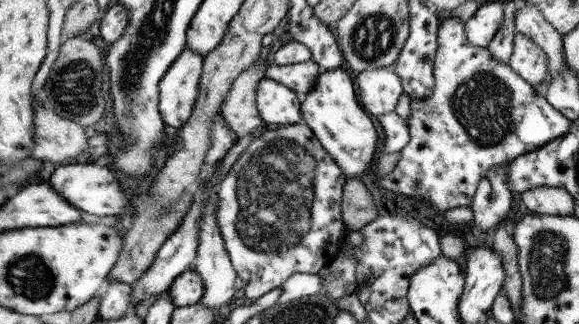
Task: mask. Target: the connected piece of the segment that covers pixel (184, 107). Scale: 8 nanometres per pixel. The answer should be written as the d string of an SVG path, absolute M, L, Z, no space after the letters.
M187 47L185 52L174 62L170 71L166 73L161 85L161 110L162 117L166 120L167 125L179 129L193 115L194 108L198 103L198 95L200 93L198 85L201 82L203 65L205 65L204 56Z

